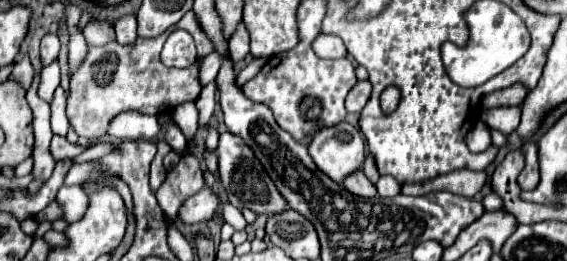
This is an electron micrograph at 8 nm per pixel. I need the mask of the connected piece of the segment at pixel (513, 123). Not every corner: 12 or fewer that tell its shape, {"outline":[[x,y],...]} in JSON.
{"outline":[[520,107],[484,111],[492,129],[508,135],[520,123]]}

